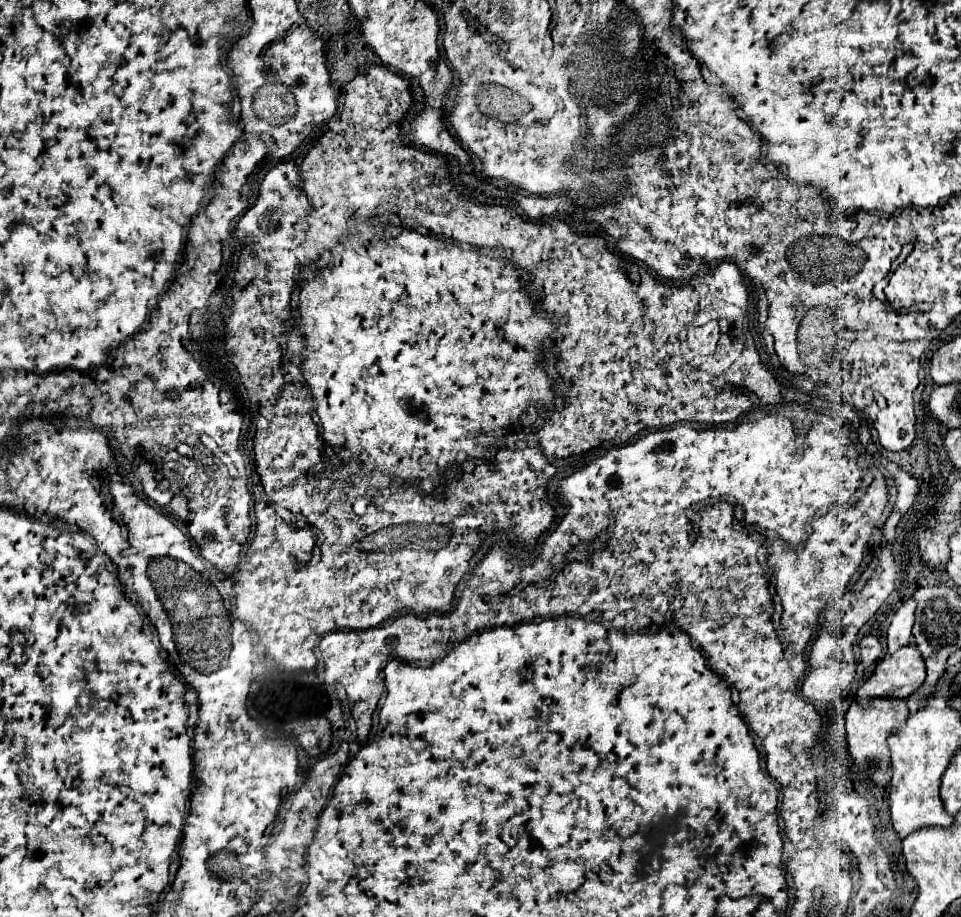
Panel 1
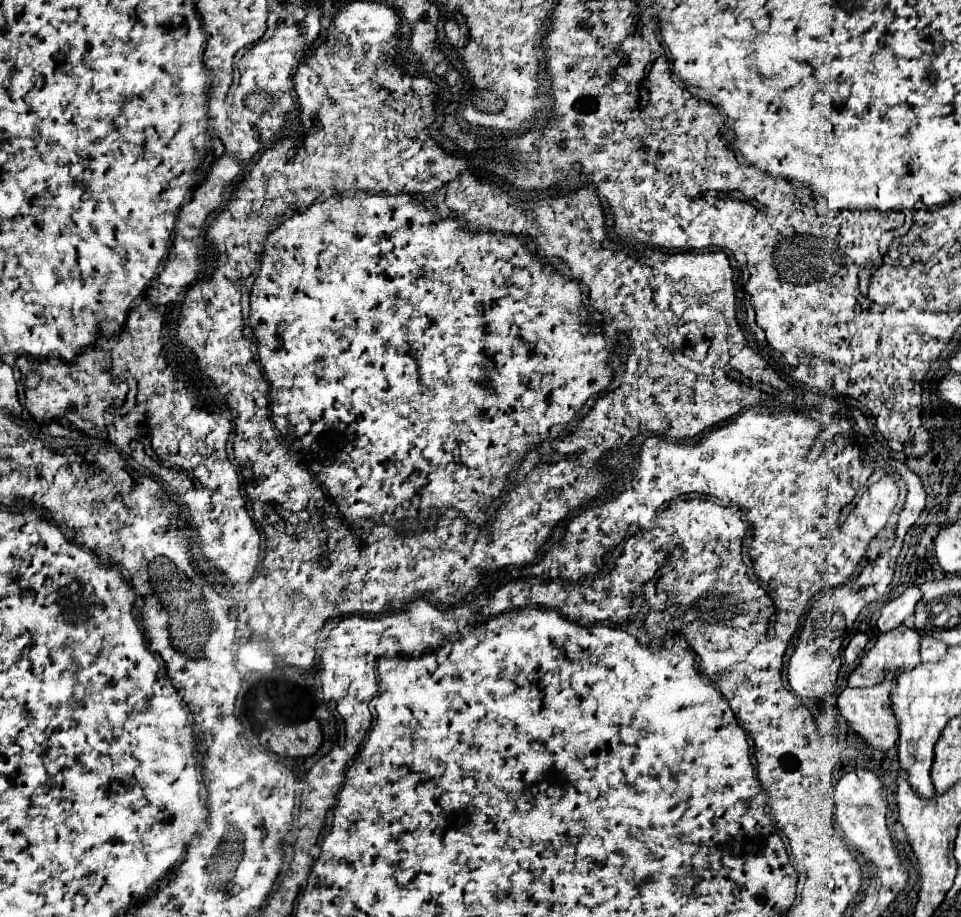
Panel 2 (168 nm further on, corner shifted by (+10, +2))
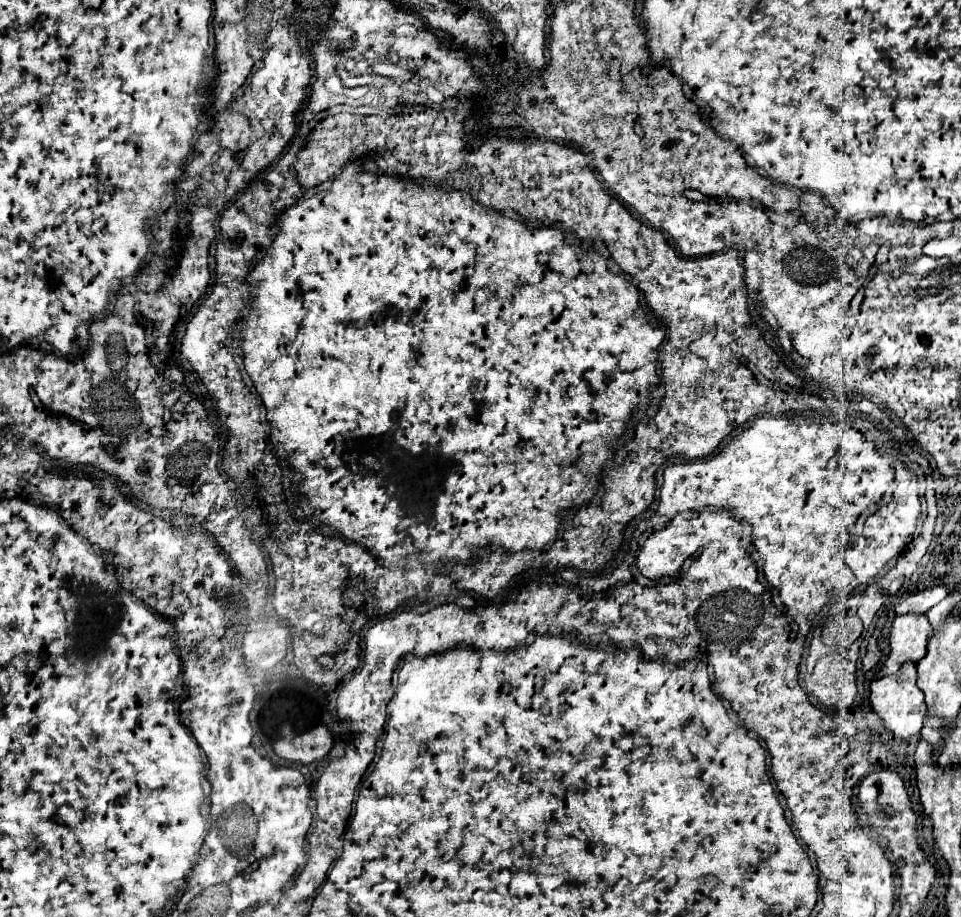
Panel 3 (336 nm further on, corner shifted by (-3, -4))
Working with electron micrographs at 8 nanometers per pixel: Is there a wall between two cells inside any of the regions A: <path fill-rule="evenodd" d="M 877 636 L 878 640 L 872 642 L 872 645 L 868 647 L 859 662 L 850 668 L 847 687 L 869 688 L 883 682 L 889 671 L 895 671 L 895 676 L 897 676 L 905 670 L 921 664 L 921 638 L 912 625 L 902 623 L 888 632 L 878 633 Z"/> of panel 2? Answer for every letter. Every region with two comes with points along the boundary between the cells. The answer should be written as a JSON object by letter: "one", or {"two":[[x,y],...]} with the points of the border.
{"A":"one"}

